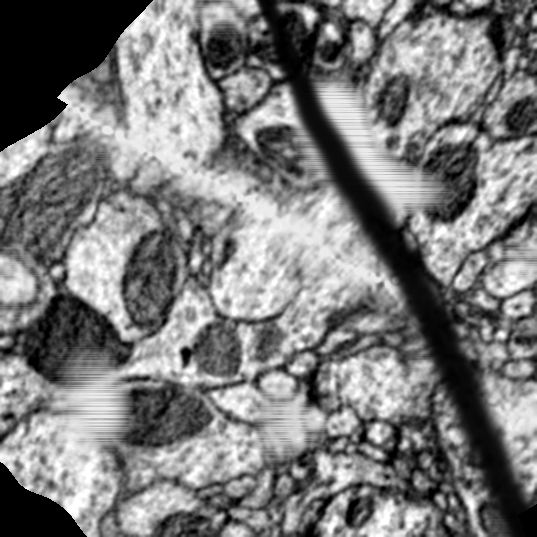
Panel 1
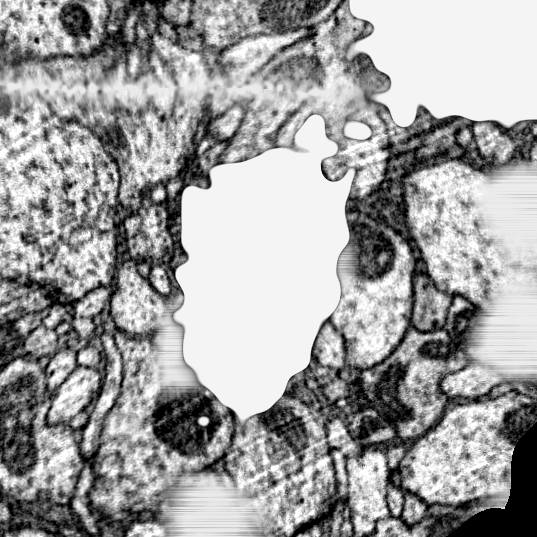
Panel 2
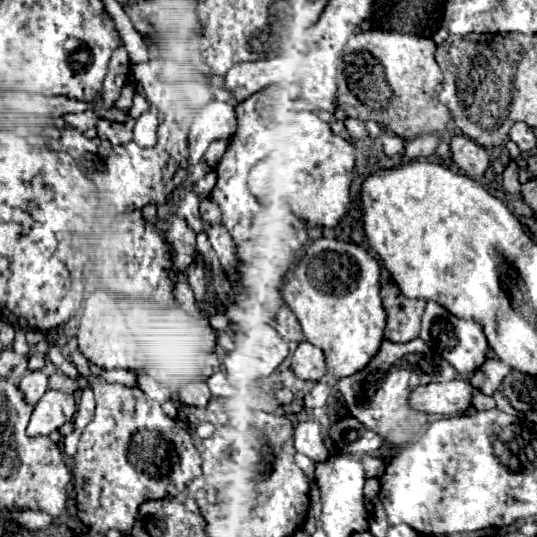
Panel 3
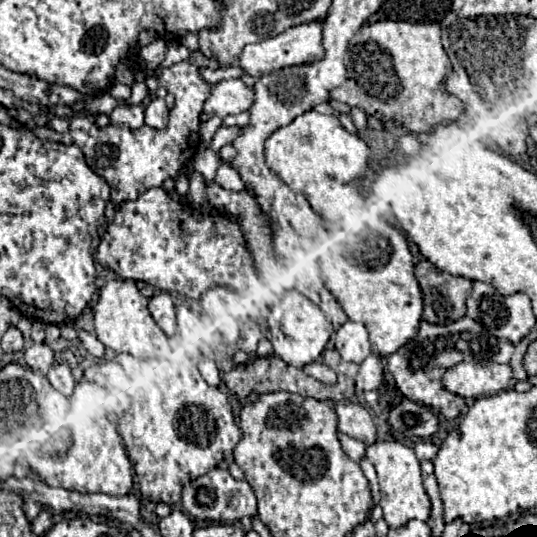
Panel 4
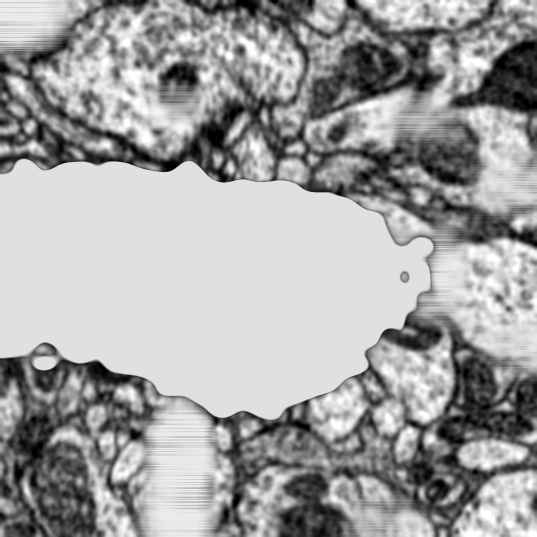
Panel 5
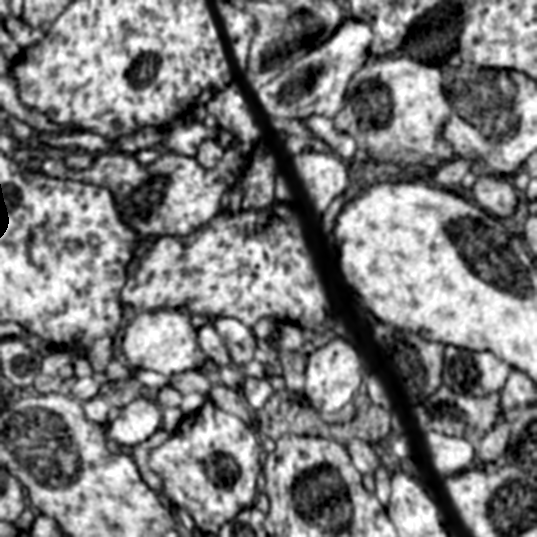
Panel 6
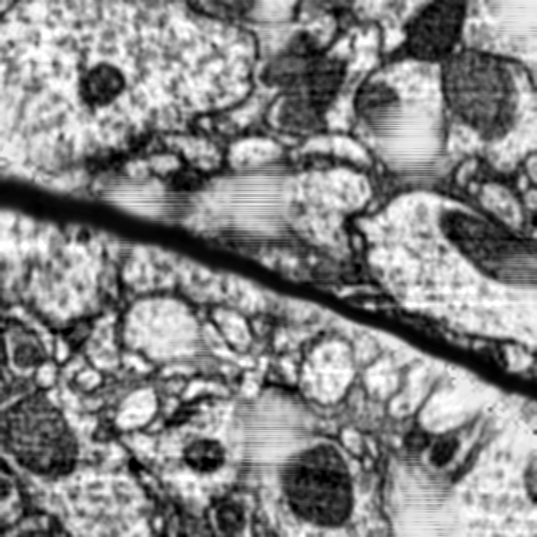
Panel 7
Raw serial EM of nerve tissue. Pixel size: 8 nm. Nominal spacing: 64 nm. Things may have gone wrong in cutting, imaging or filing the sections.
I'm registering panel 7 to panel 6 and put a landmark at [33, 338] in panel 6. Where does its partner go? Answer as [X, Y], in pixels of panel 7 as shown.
[34, 326]

